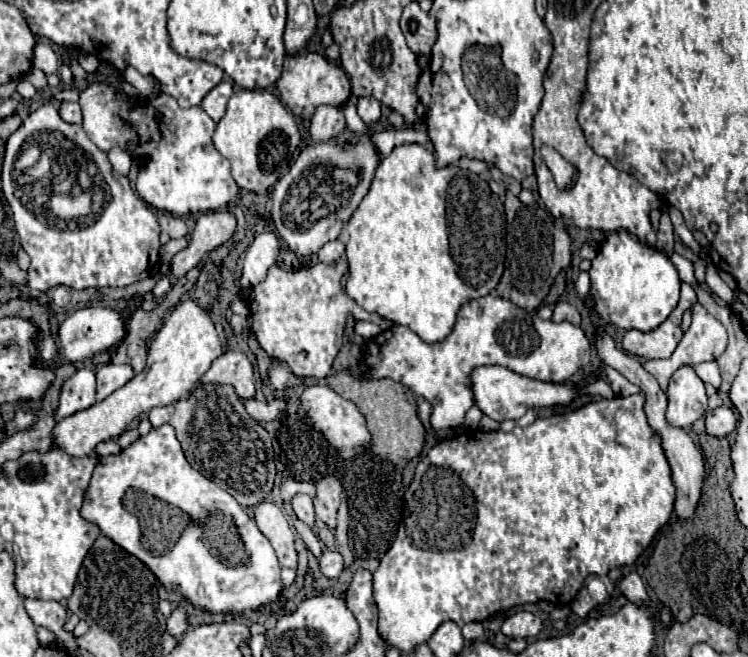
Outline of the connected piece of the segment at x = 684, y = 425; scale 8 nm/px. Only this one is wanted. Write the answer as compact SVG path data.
M681 366L669 380L667 422L675 428L689 430L707 410L707 394L701 378L691 366Z

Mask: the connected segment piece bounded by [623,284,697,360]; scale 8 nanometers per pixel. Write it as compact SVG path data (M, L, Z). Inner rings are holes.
M691 284L681 286L681 300L677 308L671 312L671 316L655 330L651 332L639 332L639 330L629 330L623 336L623 350L627 354L645 358L645 360L655 360L655 358L669 358L675 352L675 346L681 342L681 316L687 308L691 308L697 302L697 294Z

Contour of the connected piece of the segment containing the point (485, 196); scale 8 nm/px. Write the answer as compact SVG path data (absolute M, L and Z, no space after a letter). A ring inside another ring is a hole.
M403 144L403 146L395 146L393 152L381 160L367 196L361 200L359 208L355 210L355 214L351 216L351 220L347 222L347 226L343 230L343 240L347 246L347 262L349 262L349 278L345 284L345 294L351 300L355 300L369 314L379 314L381 318L385 318L393 324L407 326L419 338L423 338L423 342L435 344L435 342L441 342L443 338L447 338L447 334L451 334L459 308L467 302L475 300L475 298L491 294L503 276L503 264L505 264L505 212L503 212L503 202L499 200L497 194L491 192L491 188L487 186L487 182L481 176L477 176L469 170L463 170L459 166L445 166L445 168L437 170L433 152L429 152L421 144Z

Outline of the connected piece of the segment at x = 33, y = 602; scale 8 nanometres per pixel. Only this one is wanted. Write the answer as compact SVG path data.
M25 598L25 608L27 608L29 618L35 622L35 626L43 626L55 634L63 632L63 624L67 620L67 610L59 602Z

